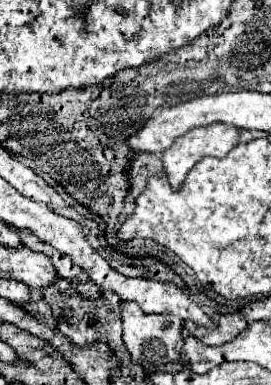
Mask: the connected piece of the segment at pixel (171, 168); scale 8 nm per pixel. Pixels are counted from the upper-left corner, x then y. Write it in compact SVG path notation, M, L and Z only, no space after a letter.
M213 123L209 127L195 127L177 137L173 145L163 153L163 169L169 175L173 187L179 187L189 169L203 157L225 157L239 143L241 129L225 123Z

